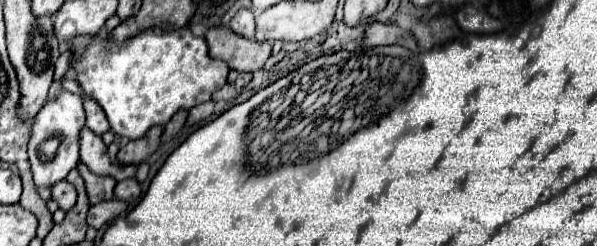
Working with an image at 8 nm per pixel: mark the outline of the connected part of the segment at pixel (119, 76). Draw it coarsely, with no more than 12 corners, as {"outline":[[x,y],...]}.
{"outline":[[188,27],[70,43],[82,89],[140,139],[228,81]]}

